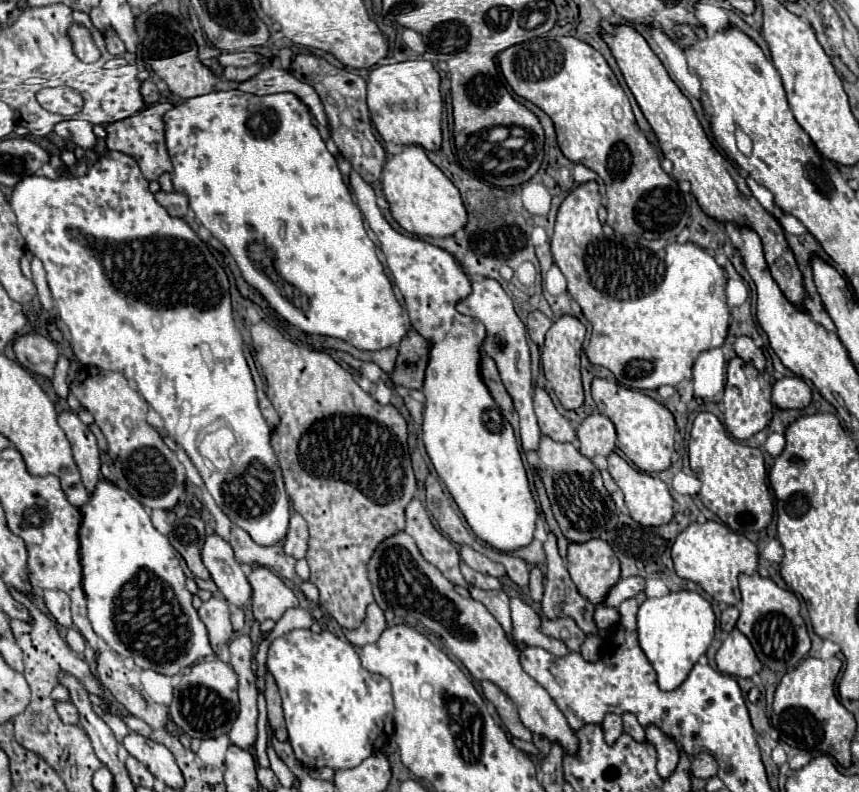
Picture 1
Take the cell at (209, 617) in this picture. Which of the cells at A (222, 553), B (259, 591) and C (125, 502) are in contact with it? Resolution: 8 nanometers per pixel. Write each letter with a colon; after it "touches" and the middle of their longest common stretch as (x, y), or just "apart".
A: touches (225, 599)
B: apart
C: touches (206, 631)

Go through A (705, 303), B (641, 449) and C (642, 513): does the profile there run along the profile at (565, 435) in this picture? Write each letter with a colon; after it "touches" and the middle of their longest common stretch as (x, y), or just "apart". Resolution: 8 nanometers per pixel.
A: apart
B: apart
C: apart

